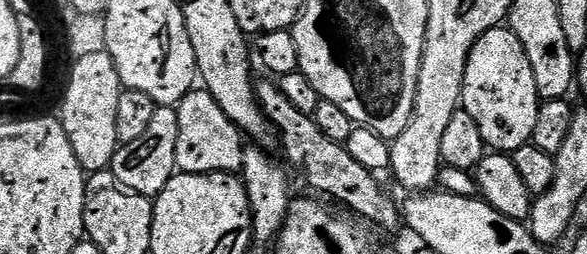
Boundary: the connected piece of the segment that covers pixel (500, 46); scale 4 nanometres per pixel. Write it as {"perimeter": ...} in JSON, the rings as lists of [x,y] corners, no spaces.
{"perimeter":[[[508,27],[488,31],[468,55],[461,104],[461,108],[476,119],[476,127],[480,127],[480,135],[484,135],[487,146],[513,155],[520,147],[531,144],[539,104],[536,75],[520,39],[516,39]]]}

